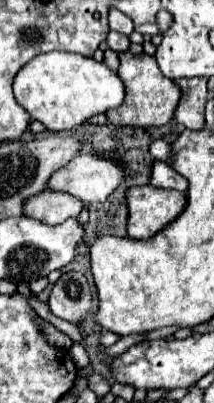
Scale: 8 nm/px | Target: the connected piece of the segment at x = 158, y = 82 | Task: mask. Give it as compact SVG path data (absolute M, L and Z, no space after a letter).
M130 50L120 52L120 68L118 76L124 82L126 88L126 98L120 108L108 110L106 116L110 122L116 126L164 126L166 122L172 120L174 110L180 102L180 88L174 80L166 78L156 64L154 56L148 54L132 54Z

